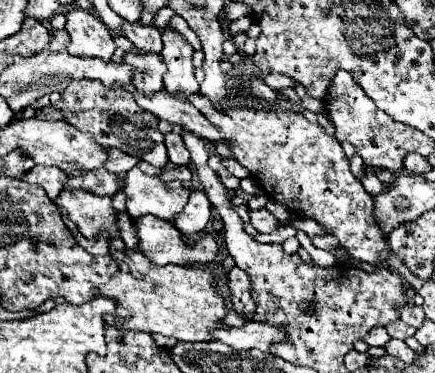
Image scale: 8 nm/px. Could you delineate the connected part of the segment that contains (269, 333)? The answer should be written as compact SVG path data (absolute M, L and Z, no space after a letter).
M251 321L251 323L243 325L243 327L217 329L217 333L213 333L213 339L221 341L221 343L227 343L233 349L253 349L253 347L257 347L257 349L269 353L271 341L273 343L285 341L287 331L283 327Z

